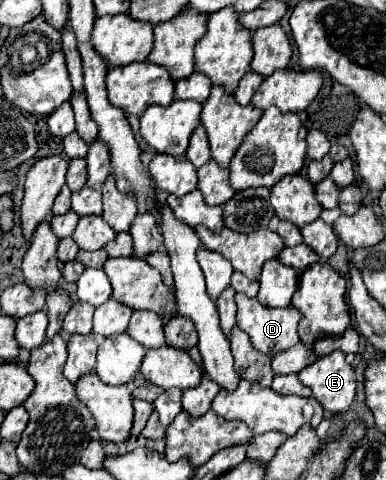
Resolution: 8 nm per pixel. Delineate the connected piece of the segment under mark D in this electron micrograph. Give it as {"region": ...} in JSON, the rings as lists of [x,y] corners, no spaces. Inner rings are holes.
{"region":[[[243,293],[235,295],[237,325],[249,335],[253,347],[265,355],[275,355],[291,345],[299,343],[297,323],[301,313],[295,307],[271,309],[257,299],[249,299]]]}

